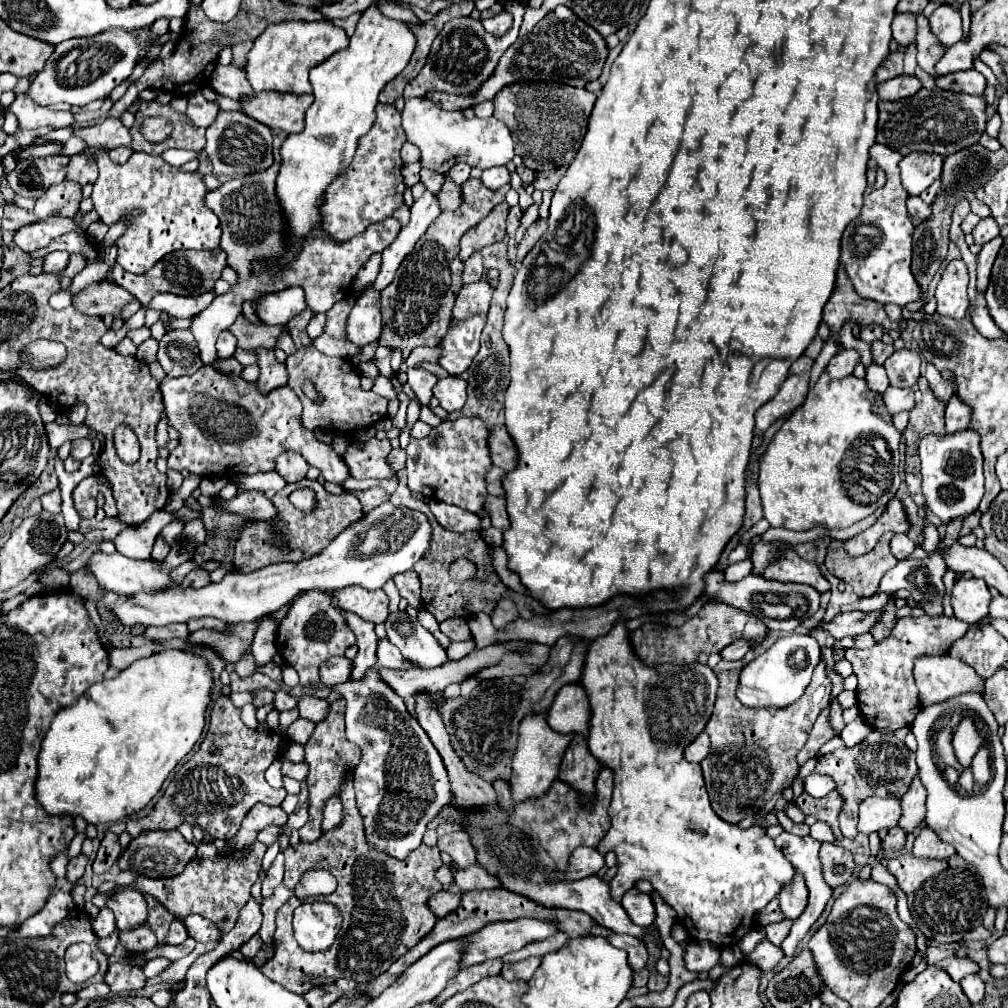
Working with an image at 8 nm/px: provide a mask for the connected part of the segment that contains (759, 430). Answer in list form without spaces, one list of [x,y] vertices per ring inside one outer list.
[[[801,356],[797,362],[793,362],[787,380],[779,386],[777,394],[765,402],[755,413],[755,436],[752,442],[749,463],[752,461],[754,451],[762,443],[762,435],[764,432],[783,414],[795,410],[807,394],[807,386],[809,386],[809,372],[811,372],[813,360],[807,356]]]

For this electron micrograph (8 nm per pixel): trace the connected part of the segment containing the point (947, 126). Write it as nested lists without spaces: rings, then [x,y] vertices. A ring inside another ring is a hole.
[[[921,88],[915,96],[897,102],[879,102],[877,142],[901,154],[937,152],[949,156],[959,148],[967,148],[979,140],[985,130],[985,98],[955,94],[941,88]]]

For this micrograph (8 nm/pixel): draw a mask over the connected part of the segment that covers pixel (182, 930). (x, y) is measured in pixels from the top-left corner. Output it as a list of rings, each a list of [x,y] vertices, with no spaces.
[[[173,920],[169,936],[167,936],[167,944],[181,944],[187,938],[187,928],[181,920]]]

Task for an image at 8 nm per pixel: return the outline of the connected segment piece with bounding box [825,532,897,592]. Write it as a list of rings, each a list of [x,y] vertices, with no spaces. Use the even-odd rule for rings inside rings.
[[[891,532],[883,534],[883,536],[879,538],[877,546],[875,546],[871,552],[863,554],[863,556],[849,556],[849,554],[845,552],[843,544],[841,544],[839,540],[835,540],[835,544],[831,544],[831,552],[827,552],[825,566],[827,566],[829,572],[833,572],[837,578],[841,578],[843,582],[849,582],[849,584],[853,586],[853,590],[857,592],[857,584],[869,586],[869,582],[879,582],[879,580],[885,576],[885,572],[891,570],[891,568],[897,564],[897,558],[891,554],[891,546],[889,546],[891,538],[893,538]]]

